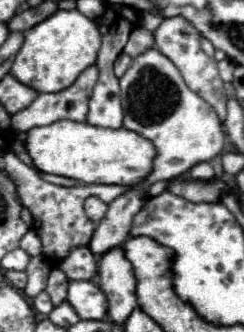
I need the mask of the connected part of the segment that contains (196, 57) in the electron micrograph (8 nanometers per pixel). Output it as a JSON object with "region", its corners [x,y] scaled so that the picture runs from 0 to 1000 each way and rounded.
{"region":[[[705,54],[705,60],[664,60],[656,84],[631,96],[631,114],[639,114],[639,133],[631,145],[656,151],[680,175],[697,175],[713,187],[713,199],[738,211],[754,247],[770,253],[779,271],[795,271],[803,283],[820,283],[893,343],[902,367],[926,361],[926,277],[918,277],[918,253],[893,229],[893,199],[885,199],[885,181],[844,169],[828,151],[820,151],[820,102],[762,66],[762,60],[738,60],[738,54]]]}

